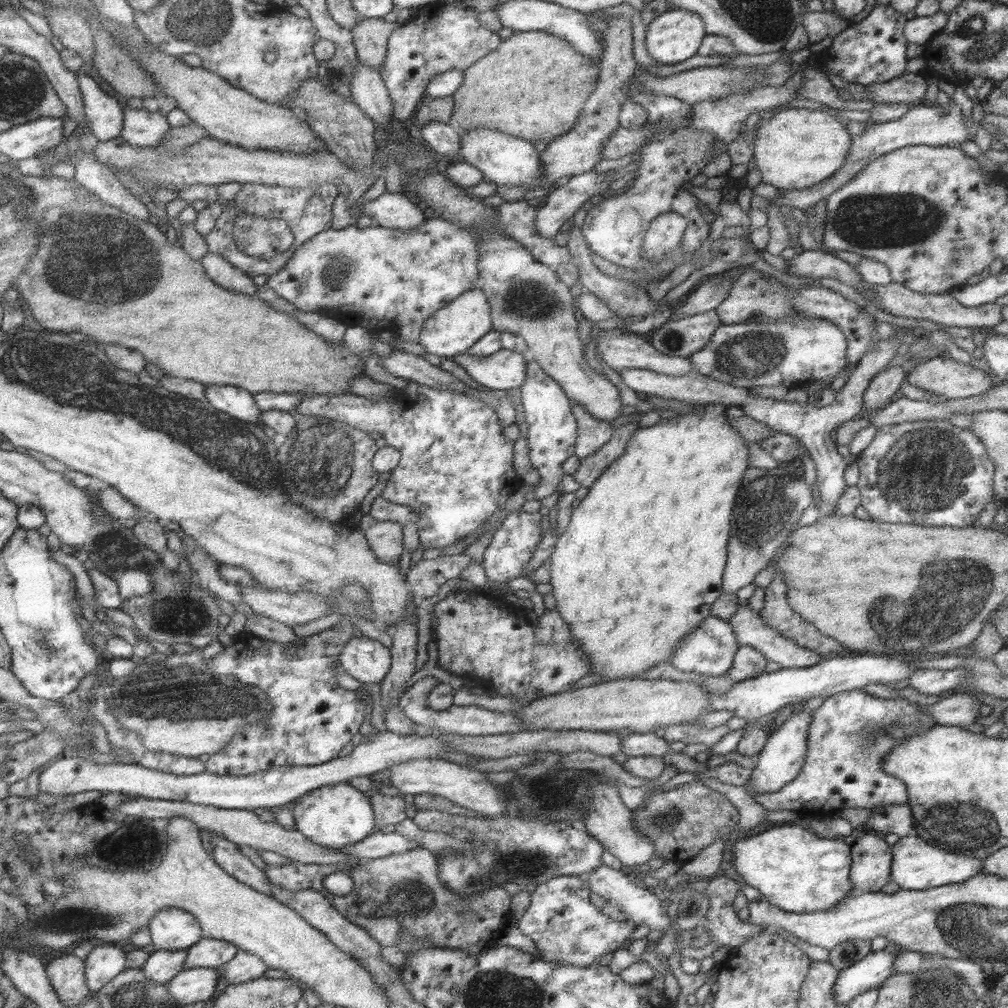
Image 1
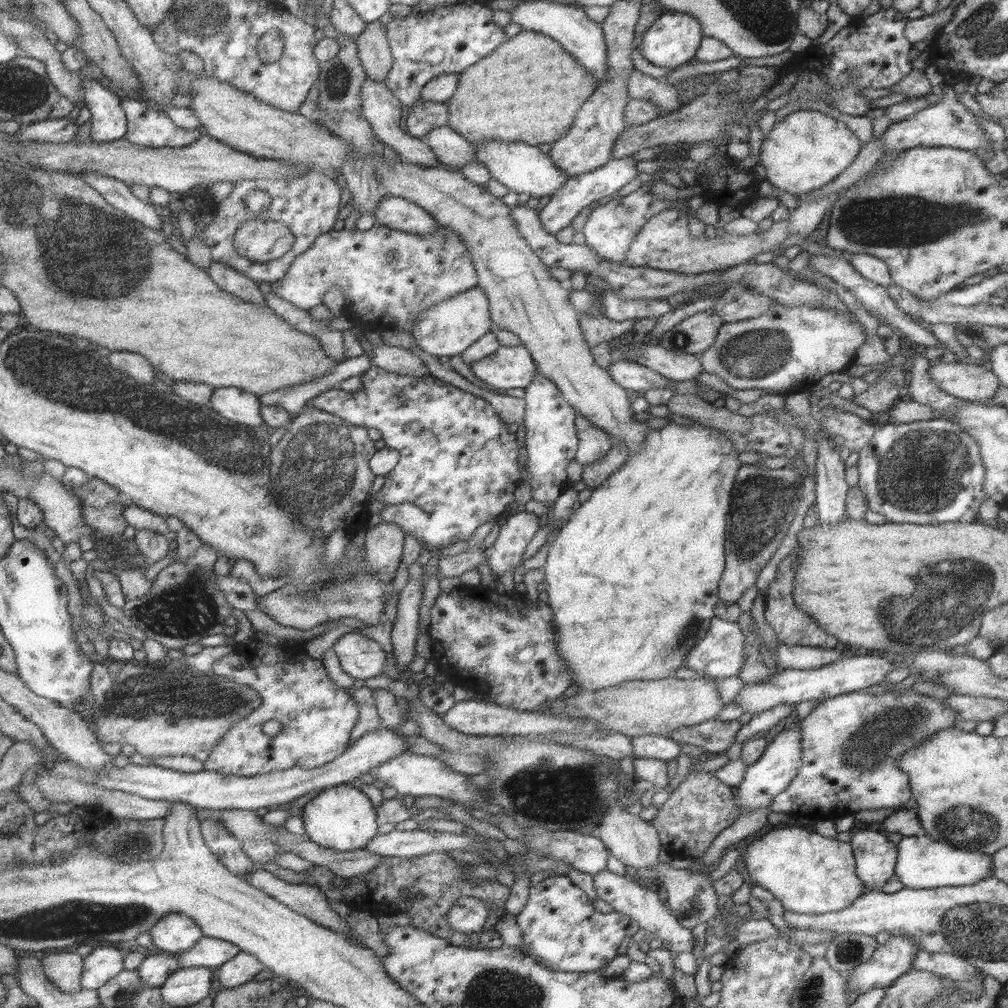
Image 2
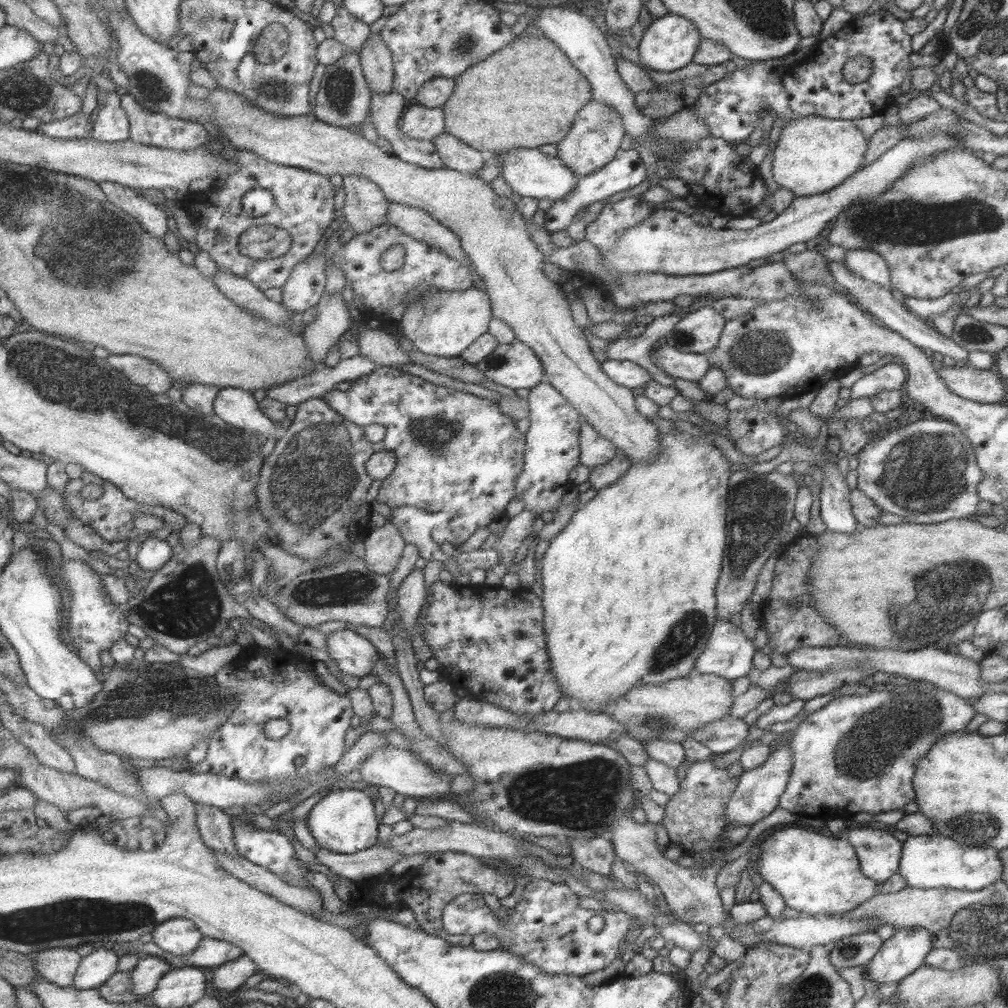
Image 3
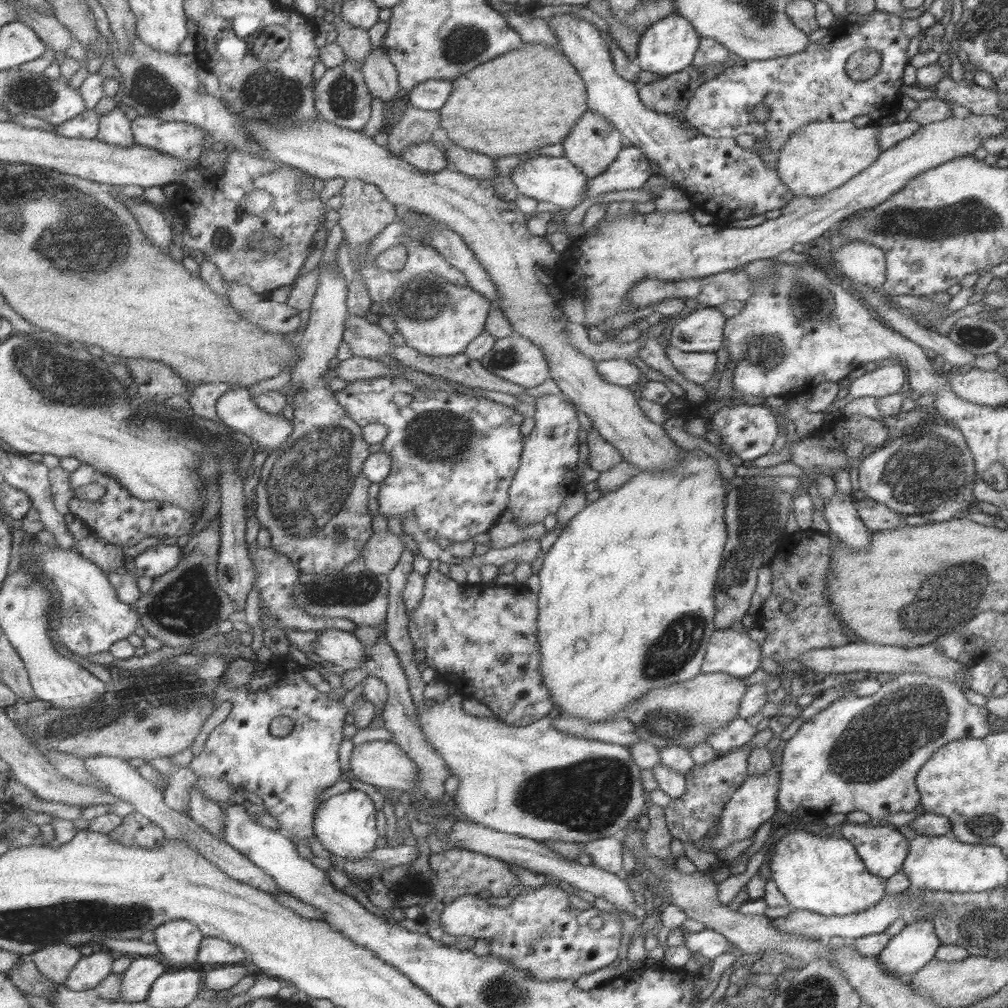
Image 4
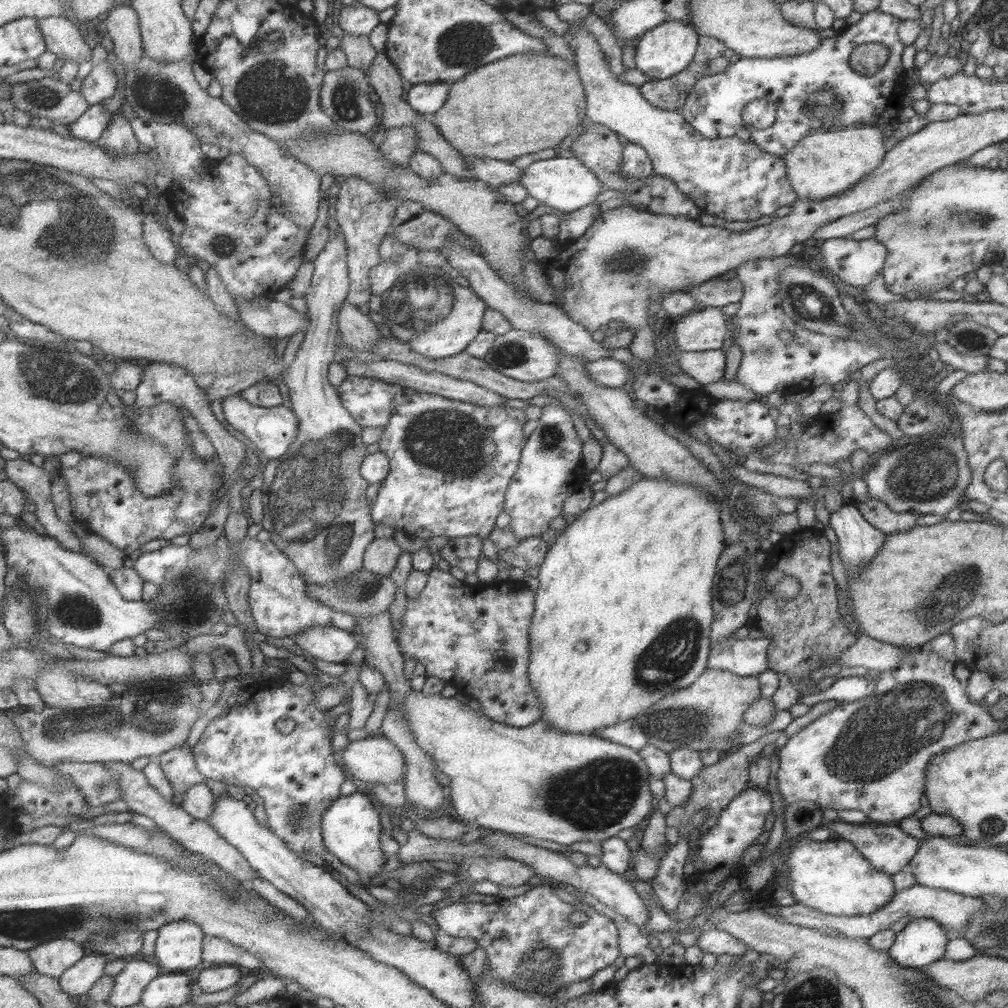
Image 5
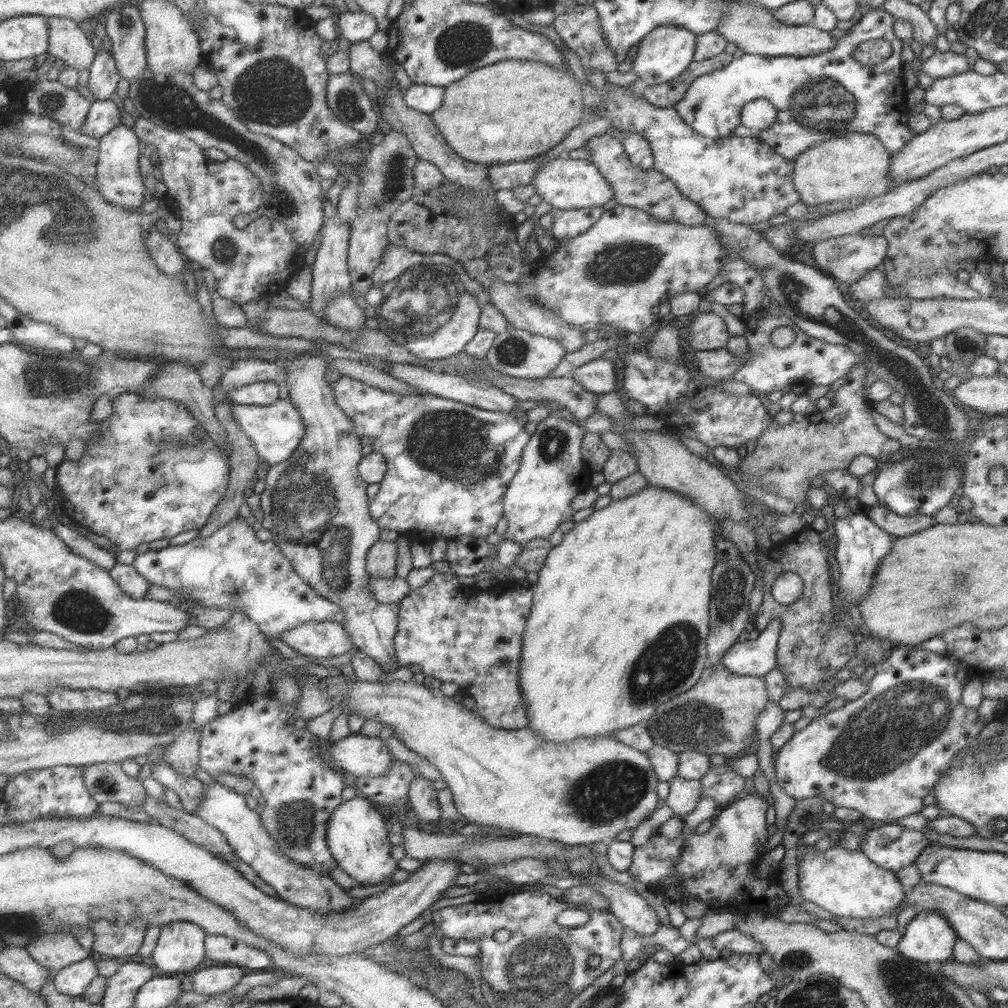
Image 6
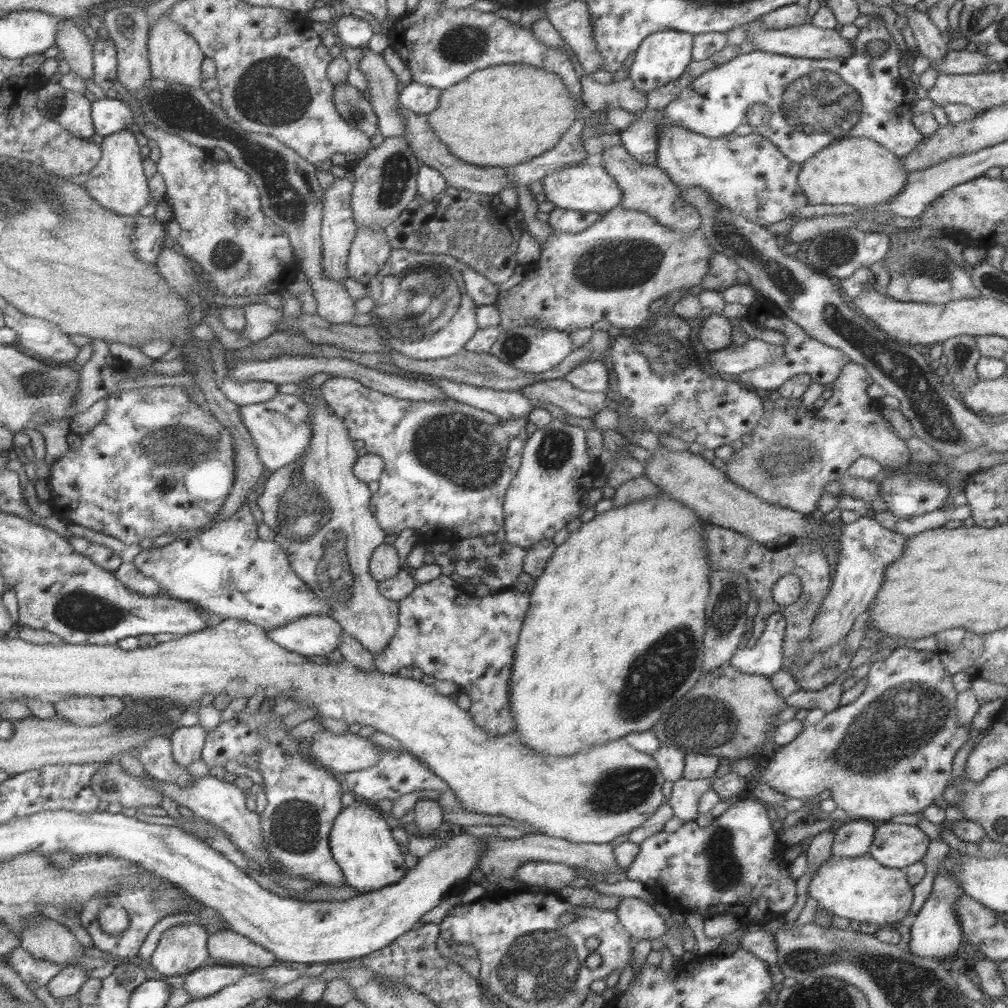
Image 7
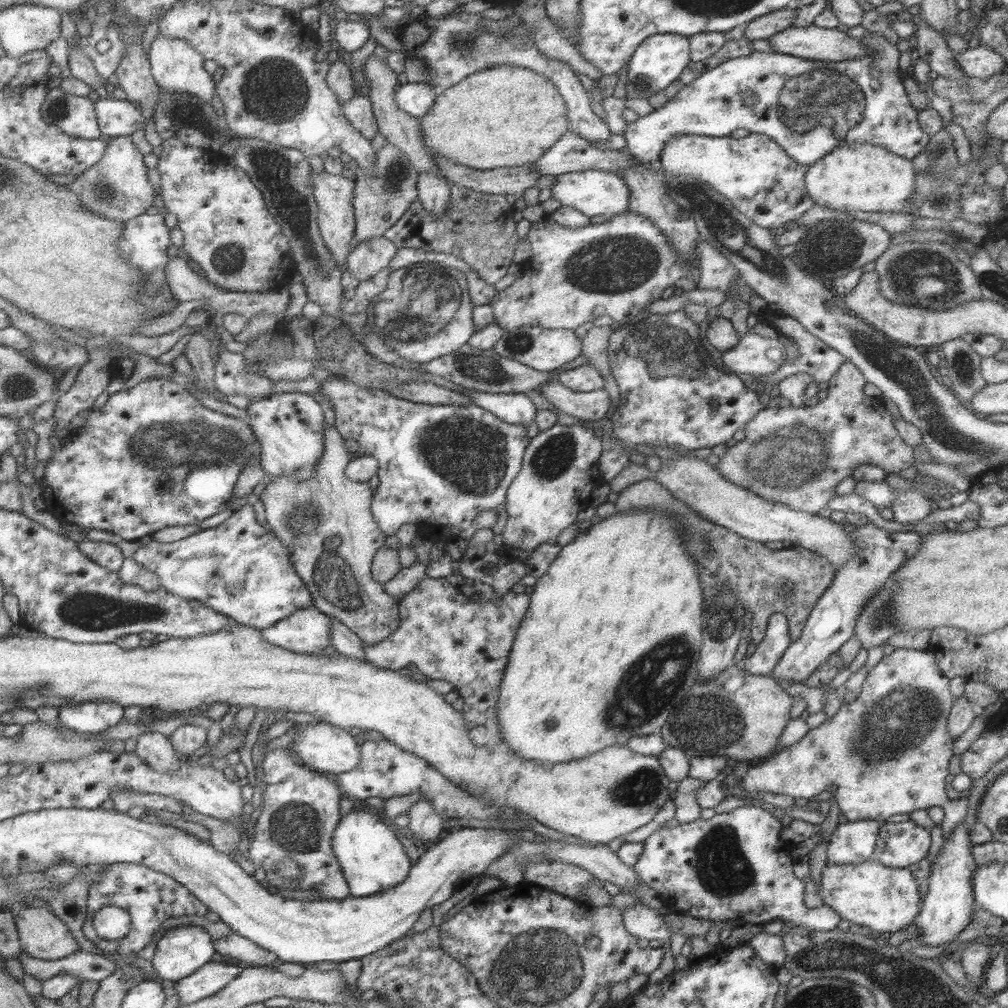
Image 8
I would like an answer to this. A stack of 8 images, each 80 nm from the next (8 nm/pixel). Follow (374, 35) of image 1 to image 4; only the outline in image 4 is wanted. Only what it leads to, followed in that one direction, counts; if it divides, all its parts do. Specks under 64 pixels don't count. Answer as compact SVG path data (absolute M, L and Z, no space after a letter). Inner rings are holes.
M381 45L372 50L363 63L364 77L372 95L385 103L397 101L402 89L399 71L389 51Z

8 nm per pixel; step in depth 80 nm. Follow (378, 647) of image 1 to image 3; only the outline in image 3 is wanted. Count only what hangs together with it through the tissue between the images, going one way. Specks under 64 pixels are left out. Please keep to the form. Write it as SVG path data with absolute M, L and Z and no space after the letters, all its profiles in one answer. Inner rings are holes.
M338 629L328 635L327 646L331 658L337 661L344 674L365 678L372 674L375 665L380 661L379 650L371 640L356 634L353 630Z

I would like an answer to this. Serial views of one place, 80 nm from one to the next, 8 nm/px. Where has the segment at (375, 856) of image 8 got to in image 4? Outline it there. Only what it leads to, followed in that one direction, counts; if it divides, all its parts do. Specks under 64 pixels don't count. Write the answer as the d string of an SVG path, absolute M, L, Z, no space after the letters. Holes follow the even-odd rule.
M352 788L346 792L332 795L322 802L316 812L314 831L317 839L330 854L359 862L377 850L379 832L377 832L375 814L377 814L377 806L373 804L371 796L365 794L363 790Z

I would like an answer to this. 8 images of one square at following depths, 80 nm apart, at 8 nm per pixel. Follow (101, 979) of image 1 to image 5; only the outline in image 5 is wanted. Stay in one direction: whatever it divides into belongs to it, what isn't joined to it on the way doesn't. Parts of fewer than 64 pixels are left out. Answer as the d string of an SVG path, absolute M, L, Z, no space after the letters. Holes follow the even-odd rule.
M89 952L63 973L60 978L63 990L75 997L89 993L95 983L106 975L107 963L110 960L107 954Z

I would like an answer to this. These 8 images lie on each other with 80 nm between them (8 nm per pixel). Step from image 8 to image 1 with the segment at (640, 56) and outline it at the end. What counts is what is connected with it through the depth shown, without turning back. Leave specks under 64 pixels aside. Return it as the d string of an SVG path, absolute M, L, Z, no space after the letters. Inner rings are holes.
M667 8L646 25L645 48L648 55L658 62L657 64L672 65L693 56L705 35L704 22L697 13Z

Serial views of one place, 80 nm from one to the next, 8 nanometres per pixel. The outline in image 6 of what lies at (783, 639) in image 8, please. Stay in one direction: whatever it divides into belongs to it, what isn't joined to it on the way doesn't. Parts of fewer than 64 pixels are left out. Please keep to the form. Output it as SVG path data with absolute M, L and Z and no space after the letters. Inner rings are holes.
M775 619L755 640L731 644L719 661L729 672L739 676L762 677L776 668L775 650L781 632L781 621Z

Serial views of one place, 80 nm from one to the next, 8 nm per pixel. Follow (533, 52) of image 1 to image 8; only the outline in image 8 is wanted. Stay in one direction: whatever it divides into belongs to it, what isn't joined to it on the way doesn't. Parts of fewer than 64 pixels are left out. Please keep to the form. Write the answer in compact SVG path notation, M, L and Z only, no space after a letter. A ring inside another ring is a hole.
M499 65L476 71L457 85L445 89L438 95L433 109L421 118L421 122L426 144L434 154L442 154L467 168L491 170L531 166L567 132L566 113L565 102L549 79L527 68Z

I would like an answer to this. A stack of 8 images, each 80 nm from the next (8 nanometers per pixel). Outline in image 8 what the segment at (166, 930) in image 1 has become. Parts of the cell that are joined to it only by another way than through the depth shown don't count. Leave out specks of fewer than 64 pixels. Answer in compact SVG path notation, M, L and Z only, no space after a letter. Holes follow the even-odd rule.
M180 925L168 929L160 937L156 955L151 962L159 977L177 982L195 974L202 966L207 965L209 959L215 956L215 952L214 939L206 928L195 925Z

